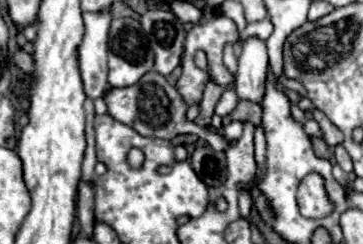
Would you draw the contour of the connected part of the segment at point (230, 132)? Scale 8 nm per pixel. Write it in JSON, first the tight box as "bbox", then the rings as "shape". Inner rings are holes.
{"bbox":[223,121,243,141],"shape":[[[233,121],[223,129],[223,135],[227,137],[227,141],[237,141],[241,137],[241,133],[243,133],[243,123],[239,123],[239,121]]]}

